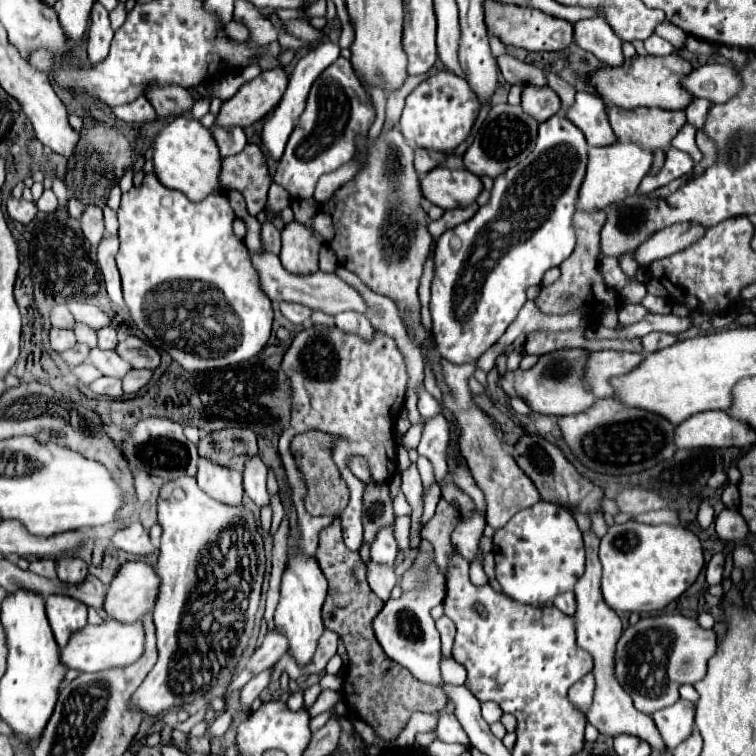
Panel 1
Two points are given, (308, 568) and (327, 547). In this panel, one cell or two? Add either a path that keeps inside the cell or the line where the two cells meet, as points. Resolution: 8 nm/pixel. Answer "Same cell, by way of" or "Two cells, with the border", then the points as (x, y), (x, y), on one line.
Two cells, with the border (314, 556), (324, 577), (328, 580), (327, 597), (321, 610), (325, 629)

